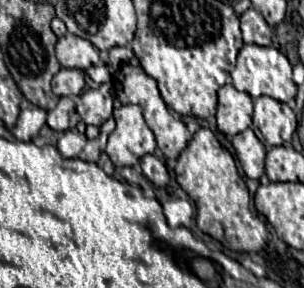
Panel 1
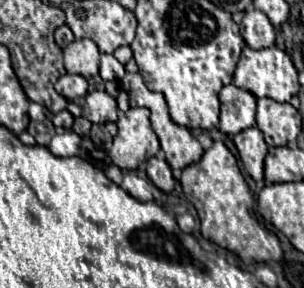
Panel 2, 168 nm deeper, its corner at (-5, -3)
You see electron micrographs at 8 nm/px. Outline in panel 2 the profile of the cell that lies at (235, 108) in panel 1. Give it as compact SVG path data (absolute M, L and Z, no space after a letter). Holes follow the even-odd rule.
M234 84L224 86L219 92L220 115L219 130L228 136L242 132L244 128L256 126L257 100L246 90Z

